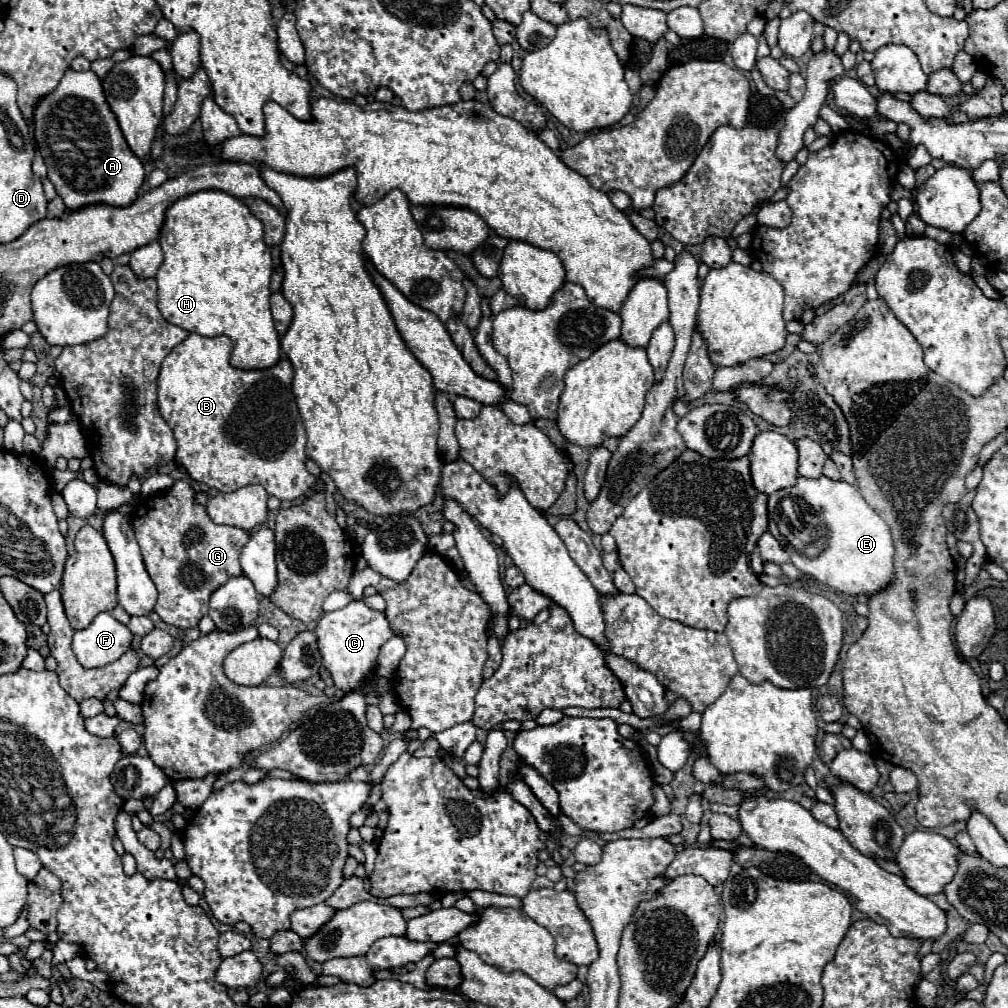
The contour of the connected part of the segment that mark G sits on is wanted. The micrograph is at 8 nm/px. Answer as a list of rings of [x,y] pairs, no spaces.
[[[189,481],[175,483],[163,495],[145,497],[141,501],[141,505],[137,507],[131,523],[133,523],[137,543],[141,547],[145,567],[147,567],[147,571],[149,571],[149,575],[151,575],[151,579],[157,585],[157,591],[159,591],[155,613],[167,625],[173,625],[173,627],[179,627],[179,629],[197,627],[199,619],[209,609],[211,593],[217,587],[221,587],[229,577],[235,577],[235,575],[243,573],[241,565],[239,565],[239,553],[241,553],[241,547],[249,541],[249,533],[243,531],[243,529],[237,529],[237,527],[229,527],[229,525],[215,525],[209,519],[205,507],[197,505],[193,501],[193,489],[189,485]]]

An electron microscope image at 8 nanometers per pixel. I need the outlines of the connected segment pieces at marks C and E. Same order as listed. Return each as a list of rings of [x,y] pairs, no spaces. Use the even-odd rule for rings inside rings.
[[[351,601],[347,607],[339,611],[325,613],[317,621],[317,627],[313,629],[313,633],[317,637],[323,665],[331,671],[335,687],[345,693],[355,689],[361,679],[369,677],[375,671],[381,645],[395,635],[389,627],[385,613],[369,609],[363,601]]]
[[[799,477],[793,487],[781,489],[769,495],[769,531],[775,539],[781,539],[779,521],[785,521],[785,509],[781,507],[785,499],[801,499],[809,507],[819,513],[821,523],[827,527],[827,545],[815,557],[805,557],[803,553],[795,551],[795,547],[787,545],[785,549],[791,555],[793,565],[815,577],[817,581],[833,587],[835,591],[847,595],[873,595],[885,589],[893,579],[893,539],[889,533],[887,523],[867,505],[855,485],[845,481],[833,481],[829,477],[819,479],[805,479]]]

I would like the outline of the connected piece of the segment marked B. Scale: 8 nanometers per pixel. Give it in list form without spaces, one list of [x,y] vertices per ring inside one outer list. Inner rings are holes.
[[[189,333],[189,337],[175,349],[171,349],[171,353],[161,363],[157,379],[157,407],[177,439],[175,461],[187,469],[193,481],[205,483],[211,489],[231,493],[245,485],[257,483],[263,485],[269,495],[275,495],[281,501],[293,501],[305,495],[315,483],[315,477],[305,469],[307,437],[295,397],[291,393],[293,367],[283,357],[269,369],[241,371],[231,367],[229,363],[231,349],[233,341],[225,335],[203,337],[197,333]]]

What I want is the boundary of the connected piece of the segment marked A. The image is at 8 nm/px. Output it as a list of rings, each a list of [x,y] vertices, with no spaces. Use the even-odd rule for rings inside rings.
[[[69,67],[59,87],[35,105],[33,127],[39,153],[47,165],[47,179],[55,185],[67,209],[81,209],[93,203],[127,207],[135,201],[145,181],[145,169],[141,159],[129,149],[93,71],[73,71]],[[69,111],[79,117],[69,117]]]

